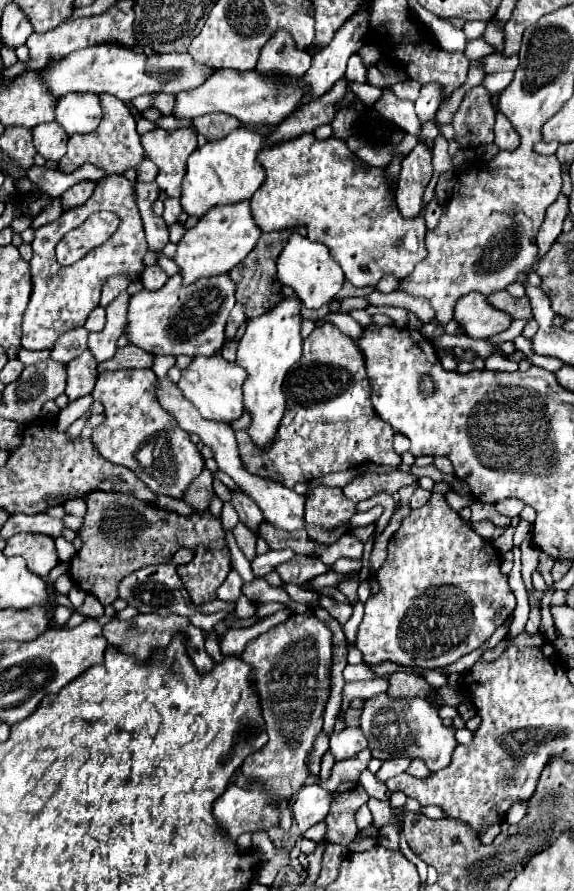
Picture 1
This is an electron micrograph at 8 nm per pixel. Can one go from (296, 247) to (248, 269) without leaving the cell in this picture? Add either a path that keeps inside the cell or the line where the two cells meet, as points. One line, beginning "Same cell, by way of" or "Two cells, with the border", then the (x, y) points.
Two cells, with the border (282, 285), (277, 278), (276, 263), (283, 248), (285, 248), (286, 243), (295, 232), (301, 236), (308, 237)

